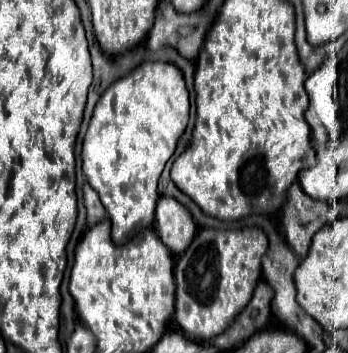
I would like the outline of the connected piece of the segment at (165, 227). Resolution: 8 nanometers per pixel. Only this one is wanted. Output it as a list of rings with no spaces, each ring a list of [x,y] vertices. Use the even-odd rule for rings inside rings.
[[[161,197],[155,209],[155,231],[169,251],[179,255],[189,247],[197,225],[185,205],[173,197]]]

